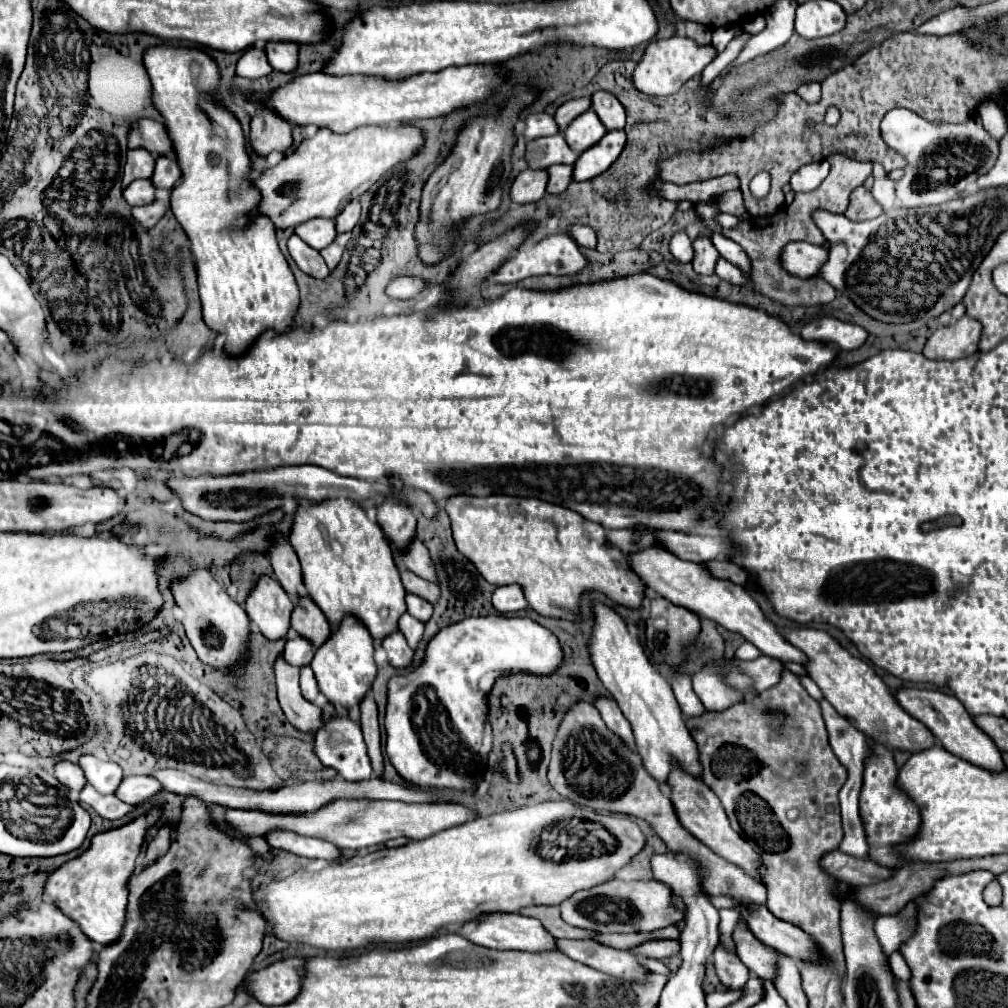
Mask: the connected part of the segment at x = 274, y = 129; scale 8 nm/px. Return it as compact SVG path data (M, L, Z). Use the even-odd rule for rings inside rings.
M257 111L251 119L251 147L257 155L267 157L271 151L289 153L293 139L291 139L291 125L277 119L273 111Z

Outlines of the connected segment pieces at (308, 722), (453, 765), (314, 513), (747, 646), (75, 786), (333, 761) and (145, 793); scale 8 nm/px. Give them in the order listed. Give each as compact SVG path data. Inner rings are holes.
M283 655L275 659L275 679L277 679L277 695L283 713L287 715L289 723L303 733L313 733L321 727L321 709L303 699L299 691L299 669L289 665Z
M467 617L443 627L429 639L421 665L391 677L387 683L385 731L389 761L393 761L397 773L413 785L475 791L477 775L487 771L483 759L475 755L481 749L487 725L487 703L485 693L479 689L479 677L487 671L529 671L533 675L551 675L559 667L559 659L561 647L557 637L529 617Z
M301 499L293 515L293 525L289 541L299 555L301 573L305 581L307 595L321 607L331 627L337 627L345 615L355 615L365 623L373 637L383 639L389 631L397 631L397 619L407 611L405 607L405 589L399 577L399 569L391 555L391 545L385 539L383 529L377 521L371 521L359 505L351 499L327 499L327 501L309 501Z
M745 641L745 643L737 649L735 657L737 657L737 659L741 659L741 661L751 661L751 659L761 657L761 651L759 651L755 645L751 645L751 643L747 643L747 641Z
M59 761L59 763L55 765L55 777L57 777L63 785L67 785L71 791L81 791L81 787L87 783L81 767L79 767L79 765L73 765L73 763L69 763L69 761Z
M349 715L331 717L317 733L315 733L315 755L325 767L335 769L347 781L361 781L371 777L371 761L367 755L367 745L361 735L361 727Z
M131 775L131 777L123 777L121 785L117 787L115 795L129 805L137 805L143 801L149 801L151 797L155 797L161 791L161 785L153 779L153 777L143 777L143 775Z

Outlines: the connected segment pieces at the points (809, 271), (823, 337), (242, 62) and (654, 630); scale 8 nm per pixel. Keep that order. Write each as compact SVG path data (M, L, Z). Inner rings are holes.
M789 243L783 251L783 267L797 277L813 277L825 265L829 251L811 243Z
M821 317L821 319L809 321L801 329L801 337L807 341L833 343L841 351L851 351L851 349L859 349L867 341L867 331L859 325L839 321L835 317Z
M247 49L241 59L237 61L237 75L247 77L247 79L259 79L265 77L273 71L273 67L267 61L267 55L263 49Z
M655 597L651 601L651 613L649 613L649 619L647 619L647 631L645 631L645 647L651 655L651 659L655 663L669 663L669 665L679 665L683 661L683 649L685 645L697 637L701 625L699 625L699 617L685 609L685 607L679 607L675 603L671 603L669 599L663 599L663 597Z

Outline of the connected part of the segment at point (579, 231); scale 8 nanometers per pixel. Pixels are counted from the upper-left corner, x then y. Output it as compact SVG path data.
M571 225L567 229L567 233L577 241L581 243L581 247L587 247L587 249L595 249L597 245L597 237L595 237L595 231L587 225Z

